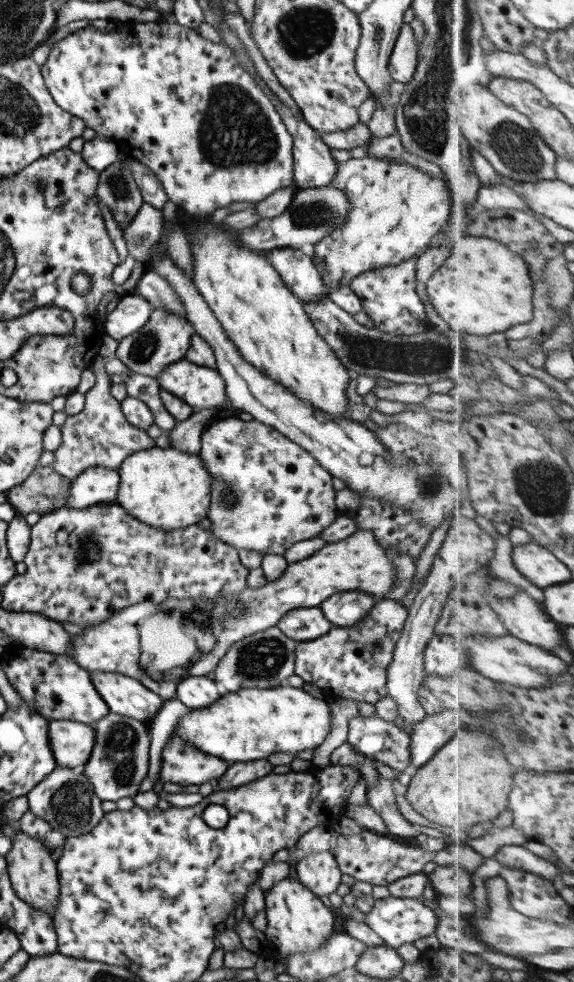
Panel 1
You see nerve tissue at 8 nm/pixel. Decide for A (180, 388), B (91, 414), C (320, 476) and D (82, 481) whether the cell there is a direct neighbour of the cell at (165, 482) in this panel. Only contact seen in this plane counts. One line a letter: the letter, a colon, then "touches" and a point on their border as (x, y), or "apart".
A: apart
B: touches (132, 453)
C: touches (209, 484)
D: touches (117, 484)

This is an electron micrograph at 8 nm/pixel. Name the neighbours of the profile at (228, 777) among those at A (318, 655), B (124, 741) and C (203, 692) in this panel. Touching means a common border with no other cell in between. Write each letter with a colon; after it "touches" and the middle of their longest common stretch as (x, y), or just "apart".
A: apart
B: apart
C: apart

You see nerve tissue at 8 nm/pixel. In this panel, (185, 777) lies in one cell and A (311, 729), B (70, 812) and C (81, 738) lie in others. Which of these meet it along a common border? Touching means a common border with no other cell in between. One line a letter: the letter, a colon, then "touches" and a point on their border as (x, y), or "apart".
A: touches (200, 749)
B: apart
C: apart

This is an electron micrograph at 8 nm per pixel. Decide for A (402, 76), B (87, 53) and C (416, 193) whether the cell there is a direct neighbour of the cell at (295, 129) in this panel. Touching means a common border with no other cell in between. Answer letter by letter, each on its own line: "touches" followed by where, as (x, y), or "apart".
A: apart
B: touches (291, 141)
C: touches (333, 174)

